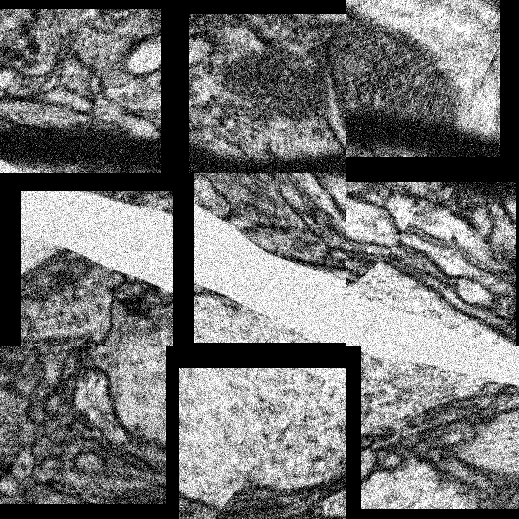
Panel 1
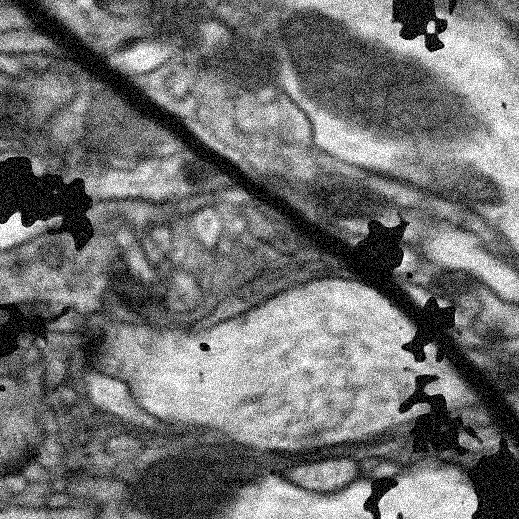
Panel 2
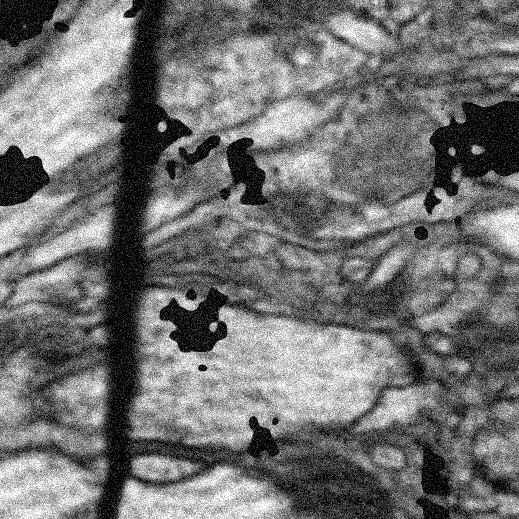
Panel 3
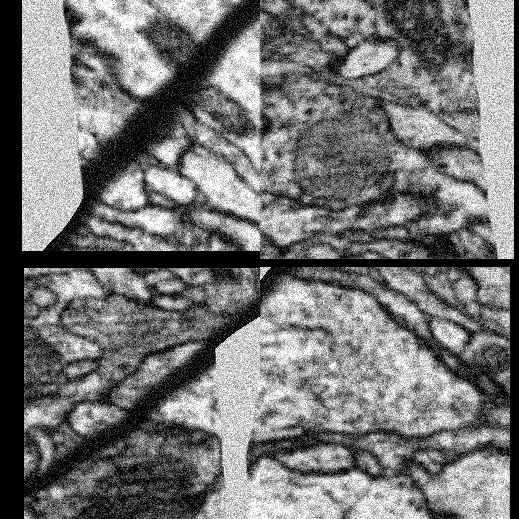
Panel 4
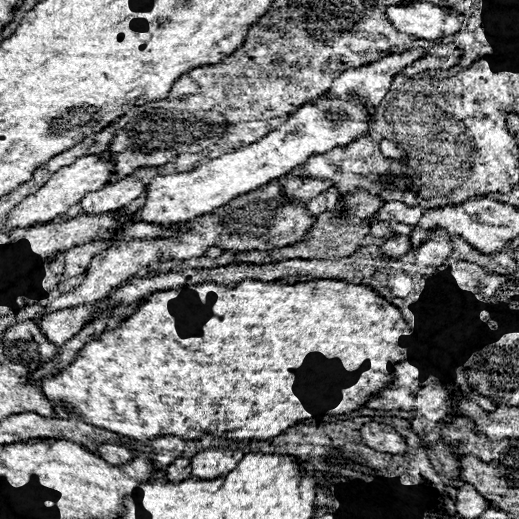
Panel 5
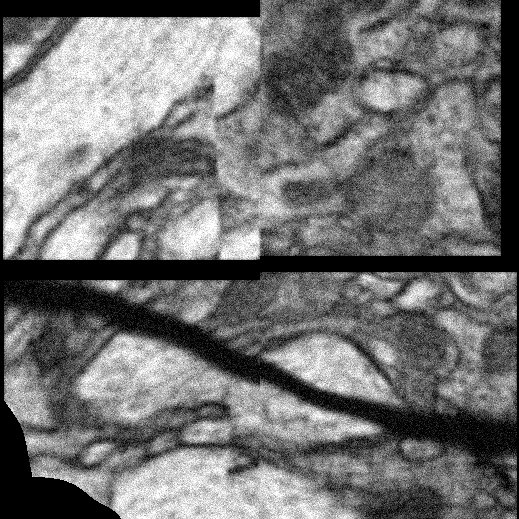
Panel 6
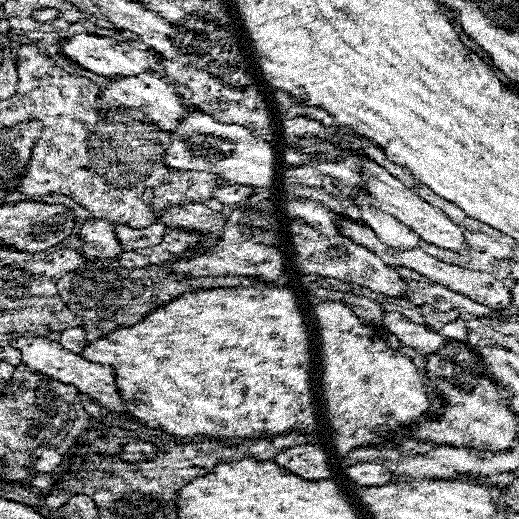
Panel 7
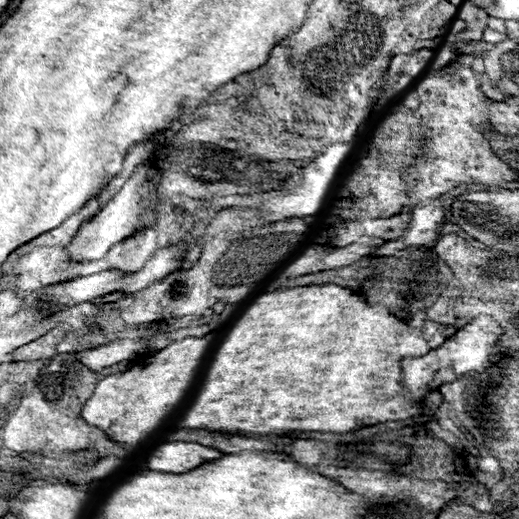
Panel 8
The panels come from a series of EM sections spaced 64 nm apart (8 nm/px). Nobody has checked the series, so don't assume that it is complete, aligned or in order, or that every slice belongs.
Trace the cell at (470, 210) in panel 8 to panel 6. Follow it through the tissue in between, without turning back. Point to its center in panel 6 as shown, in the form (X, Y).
(475, 282)

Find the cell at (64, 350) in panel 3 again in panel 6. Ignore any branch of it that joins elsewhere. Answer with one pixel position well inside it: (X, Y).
(24, 394)

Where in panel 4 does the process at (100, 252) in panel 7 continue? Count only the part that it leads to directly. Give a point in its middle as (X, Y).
(124, 281)

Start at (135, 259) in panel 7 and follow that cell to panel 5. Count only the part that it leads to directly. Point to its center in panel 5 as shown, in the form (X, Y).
(398, 246)

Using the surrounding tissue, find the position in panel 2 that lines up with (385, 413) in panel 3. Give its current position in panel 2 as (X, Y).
(125, 407)

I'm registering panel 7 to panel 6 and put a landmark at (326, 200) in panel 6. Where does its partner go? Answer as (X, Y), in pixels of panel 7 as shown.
(191, 153)

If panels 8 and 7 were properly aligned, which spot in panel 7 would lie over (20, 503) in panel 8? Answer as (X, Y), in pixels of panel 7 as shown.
(488, 503)

